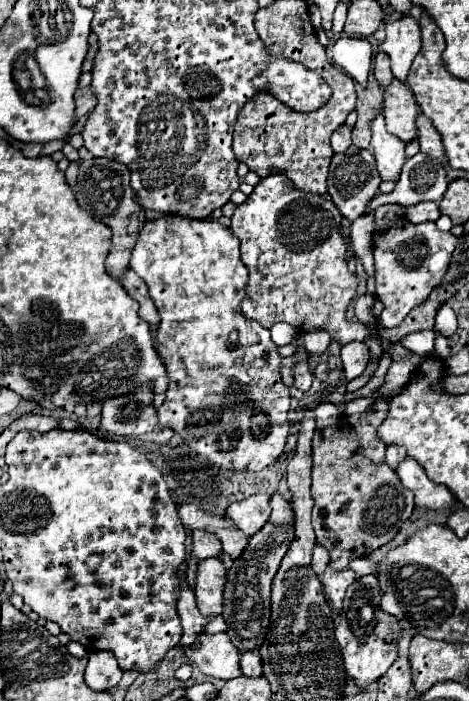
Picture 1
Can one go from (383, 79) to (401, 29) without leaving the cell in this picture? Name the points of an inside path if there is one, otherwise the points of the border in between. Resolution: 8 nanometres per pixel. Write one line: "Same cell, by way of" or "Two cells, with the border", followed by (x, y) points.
Two cells, with the border (380, 51), (388, 54), (388, 56), (390, 57), (391, 71), (395, 77)

